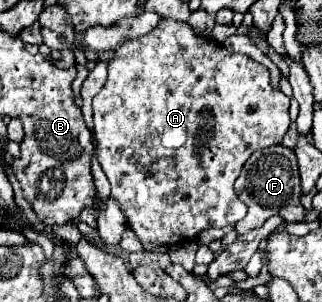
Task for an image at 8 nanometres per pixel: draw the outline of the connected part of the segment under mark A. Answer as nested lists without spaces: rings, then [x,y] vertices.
[[[163,19],[163,23],[155,31],[151,31],[151,35],[131,39],[115,51],[115,57],[109,61],[107,83],[93,97],[93,123],[95,123],[95,143],[97,143],[95,155],[111,183],[111,197],[121,205],[127,225],[135,231],[137,239],[143,243],[143,249],[155,251],[159,247],[169,247],[169,245],[177,245],[183,241],[191,241],[209,227],[225,227],[225,225],[233,225],[239,219],[243,219],[247,213],[247,205],[239,201],[233,189],[233,183],[239,177],[243,163],[249,159],[253,151],[281,143],[291,121],[289,121],[289,97],[281,89],[275,89],[271,85],[271,75],[267,67],[251,61],[247,55],[225,49],[221,43],[213,39],[195,35],[189,23],[175,23],[171,19]]]

